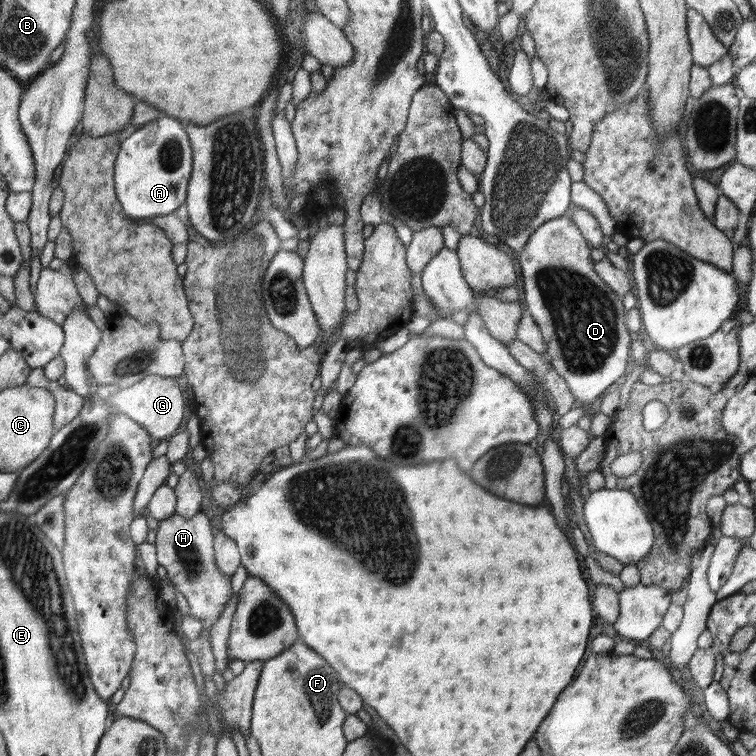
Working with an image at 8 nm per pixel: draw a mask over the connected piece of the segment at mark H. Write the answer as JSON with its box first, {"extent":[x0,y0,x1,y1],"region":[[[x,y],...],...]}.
{"extent":[156,512,233,642],"region":[[[197,512],[192,518],[184,518],[174,513],[170,518],[159,521],[156,530],[157,561],[167,570],[167,578],[188,601],[193,618],[198,618],[205,626],[200,636],[207,636],[210,642],[210,627],[222,616],[226,604],[233,594],[231,576],[222,572],[215,561],[214,534],[208,516]]]}

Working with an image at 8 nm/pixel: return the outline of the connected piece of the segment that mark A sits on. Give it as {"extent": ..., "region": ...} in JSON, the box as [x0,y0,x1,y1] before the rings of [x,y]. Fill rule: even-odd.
{"extent":[114,115,193,220],"region":[[[162,115],[124,134],[114,162],[114,181],[118,200],[129,217],[149,220],[170,214],[184,204],[192,173],[193,152],[183,124]]]}

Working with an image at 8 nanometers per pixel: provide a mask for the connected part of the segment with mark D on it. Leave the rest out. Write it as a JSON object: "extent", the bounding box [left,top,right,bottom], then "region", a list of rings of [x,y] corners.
{"extent":[520,216,634,405],"region":[[[561,216],[541,224],[530,235],[528,243],[520,251],[520,274],[524,280],[525,310],[534,317],[547,346],[554,370],[564,378],[570,392],[585,405],[596,400],[606,388],[618,385],[629,362],[630,345],[634,335],[625,323],[623,300],[598,276],[590,256],[592,247],[580,233],[570,217]]]}

